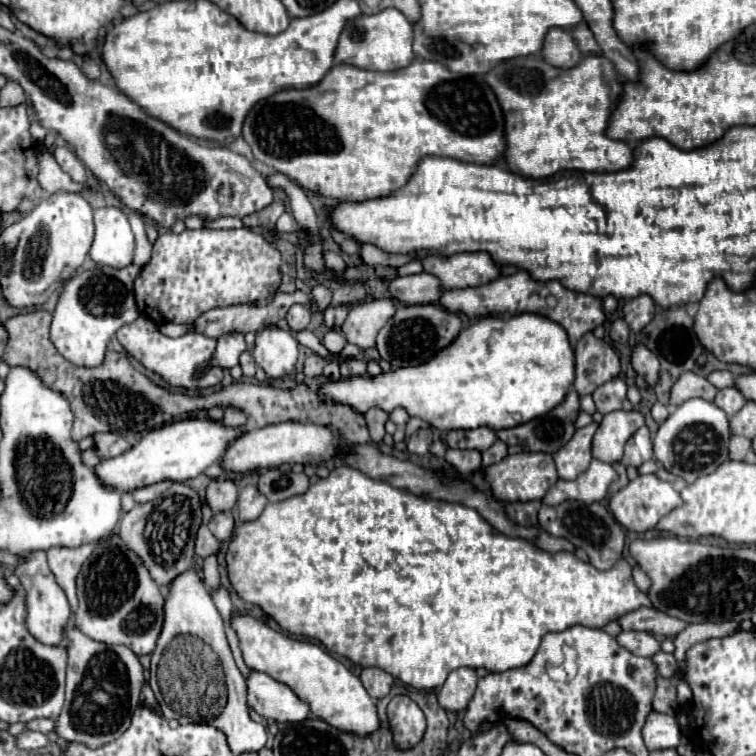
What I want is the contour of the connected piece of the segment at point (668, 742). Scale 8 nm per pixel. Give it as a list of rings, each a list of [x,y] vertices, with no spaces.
[[[651,711],[643,725],[643,741],[649,751],[661,751],[677,747],[681,739],[675,717]]]

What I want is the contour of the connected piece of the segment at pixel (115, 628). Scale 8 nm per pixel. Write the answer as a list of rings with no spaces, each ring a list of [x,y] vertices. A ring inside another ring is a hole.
[[[119,535],[101,539],[83,563],[77,575],[77,599],[79,605],[71,619],[87,637],[107,645],[125,645],[135,655],[149,655],[155,649],[163,625],[163,595],[143,561],[127,549]]]

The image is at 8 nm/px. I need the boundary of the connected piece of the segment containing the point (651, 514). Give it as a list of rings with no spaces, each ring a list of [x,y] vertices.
[[[639,475],[637,479],[629,481],[623,489],[619,489],[615,495],[611,495],[609,509],[625,529],[645,533],[651,531],[661,517],[665,517],[681,503],[683,503],[681,495],[675,491],[675,487],[669,481],[661,481],[655,475]]]

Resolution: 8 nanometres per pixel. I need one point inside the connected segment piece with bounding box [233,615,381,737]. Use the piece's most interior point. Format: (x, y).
(333, 693)

